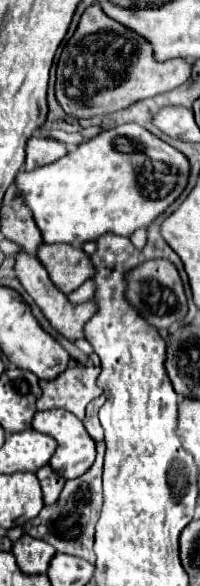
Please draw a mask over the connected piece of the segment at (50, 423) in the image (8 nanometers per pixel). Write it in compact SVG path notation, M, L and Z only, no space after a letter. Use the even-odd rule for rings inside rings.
M65 409L39 411L39 413L35 413L33 429L41 431L45 435L51 435L57 441L57 451L55 451L55 455L49 461L49 465L51 465L51 469L55 473L59 473L65 479L75 479L75 477L81 477L85 471L89 471L89 467L95 461L95 441L91 439L91 435L87 433L85 425L75 415L71 415Z

